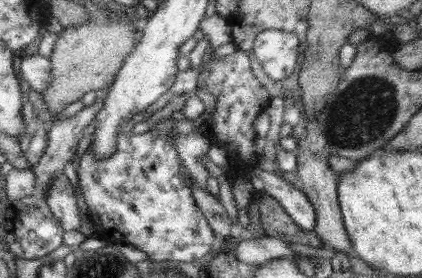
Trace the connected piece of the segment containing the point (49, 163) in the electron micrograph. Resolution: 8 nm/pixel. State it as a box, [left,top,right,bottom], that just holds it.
[34,90,109,201]

